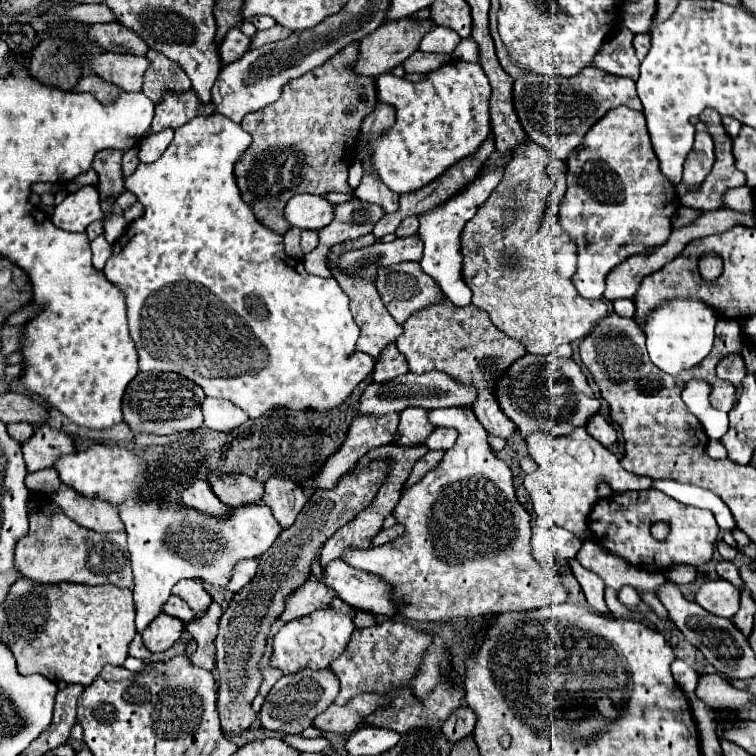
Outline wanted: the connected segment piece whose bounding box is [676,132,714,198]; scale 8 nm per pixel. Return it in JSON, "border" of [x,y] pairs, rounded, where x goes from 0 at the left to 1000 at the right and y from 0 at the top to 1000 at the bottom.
{"border":[[[921,175],[921,188],[915,201],[910,204],[905,214],[905,233],[902,241],[894,246],[897,259],[907,259],[918,246],[926,246],[926,241],[934,235],[934,230],[944,220],[944,188],[937,175]]]}

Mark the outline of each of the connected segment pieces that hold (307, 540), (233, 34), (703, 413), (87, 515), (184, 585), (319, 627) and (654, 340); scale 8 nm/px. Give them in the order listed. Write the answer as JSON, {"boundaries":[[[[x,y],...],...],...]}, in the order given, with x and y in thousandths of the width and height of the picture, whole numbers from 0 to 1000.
{"boundaries":[[[[492,611],[492,619],[460,624],[444,646],[431,651],[421,648],[405,664],[389,696],[373,701],[373,706],[365,712],[357,728],[352,728],[341,738],[344,754],[336,770],[331,770],[325,780],[317,780],[317,786],[312,786],[302,799],[299,810],[291,817],[291,833],[286,841],[286,881],[291,889],[288,944],[294,966],[299,971],[323,968],[339,950],[339,944],[331,937],[331,929],[341,918],[341,907],[347,902],[347,894],[341,889],[341,873],[349,862],[357,825],[370,815],[370,807],[376,807],[376,791],[384,786],[384,780],[392,780],[392,775],[407,767],[413,757],[413,741],[421,735],[426,720],[450,696],[463,690],[476,675],[481,675],[492,664],[492,656],[497,656],[503,638],[508,638],[511,622],[513,619],[508,611]]],[[[315,34],[304,37],[291,58],[291,77],[294,77],[294,85],[304,85],[315,77],[320,77],[325,69],[328,69],[328,56],[331,50],[320,45],[320,40]]],[[[910,537],[930,563],[939,582],[952,582],[955,574],[964,566],[963,546],[951,544],[942,537]]],[[[79,643],[69,661],[85,675],[90,685],[101,693],[127,701],[127,704],[156,704],[164,701],[159,677],[140,661],[119,661],[111,653],[103,653],[93,643]]],[[[238,767],[230,775],[228,786],[238,788],[241,794],[246,794],[246,799],[254,804],[259,820],[265,820],[275,810],[278,799],[280,799],[278,786],[267,778],[267,772],[262,767]]],[[[442,791],[431,804],[423,804],[410,815],[399,815],[378,823],[362,841],[357,881],[373,886],[376,892],[394,889],[399,884],[413,884],[413,886],[434,884],[437,876],[452,865],[466,836],[471,833],[471,825],[468,825],[471,810],[474,807],[468,802],[458,799],[450,791]]],[[[894,394],[876,402],[876,407],[868,407],[868,415],[860,415],[852,437],[860,476],[884,495],[918,487],[942,463],[947,423],[947,410],[915,394]]]]}

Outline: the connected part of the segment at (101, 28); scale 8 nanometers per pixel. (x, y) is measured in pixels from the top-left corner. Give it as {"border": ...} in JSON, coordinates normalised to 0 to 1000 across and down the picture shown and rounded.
{"border":[[[156,26],[143,32],[124,32],[119,34],[116,45],[122,53],[127,53],[127,58],[132,58],[143,69],[193,74],[193,69],[198,66],[198,61],[183,45],[177,45],[177,40],[169,40]]]}

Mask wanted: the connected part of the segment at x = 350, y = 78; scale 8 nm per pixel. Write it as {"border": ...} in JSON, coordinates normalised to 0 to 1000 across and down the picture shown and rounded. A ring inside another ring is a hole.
{"border":[[[474,56],[460,58],[444,74],[431,79],[426,87],[381,108],[373,119],[373,127],[362,138],[328,151],[317,164],[328,177],[333,177],[333,190],[312,214],[310,222],[312,241],[320,265],[336,278],[339,291],[365,310],[378,310],[378,304],[384,302],[381,294],[376,294],[373,280],[378,267],[389,257],[455,254],[468,259],[468,249],[463,249],[460,243],[460,222],[471,209],[468,196],[476,177],[476,167],[497,140],[497,106],[492,101],[479,101],[468,95],[466,90],[474,74],[476,74],[476,58]]]}

